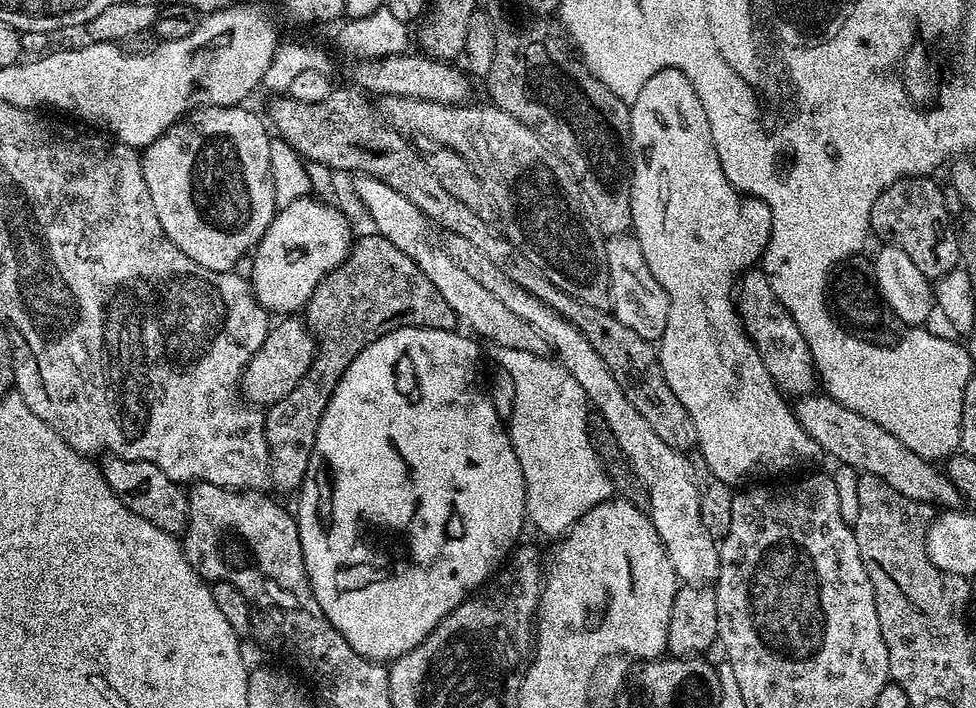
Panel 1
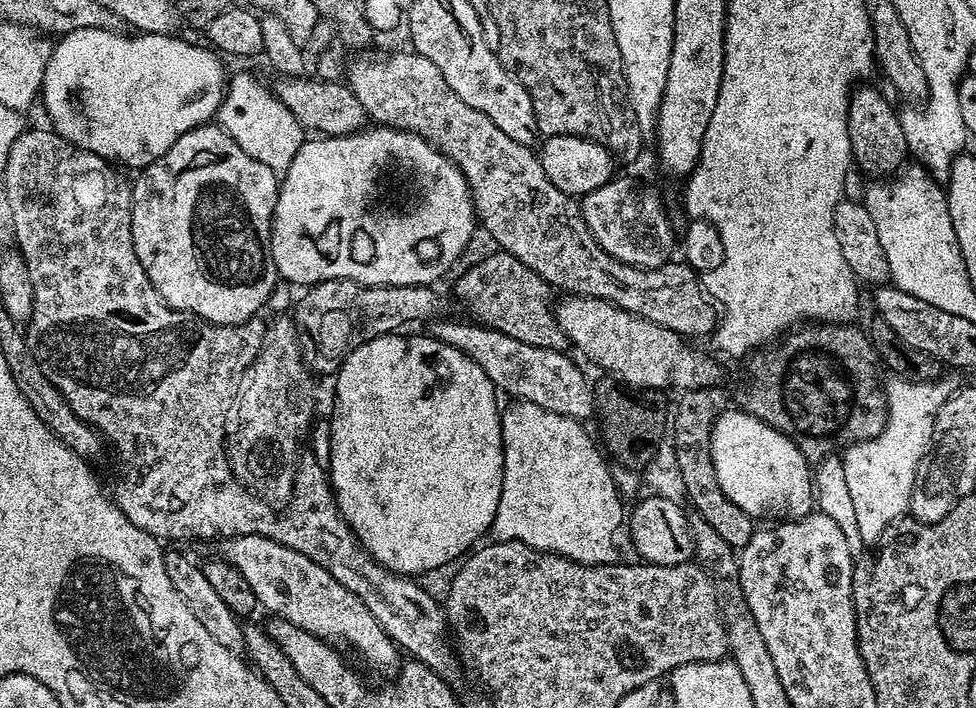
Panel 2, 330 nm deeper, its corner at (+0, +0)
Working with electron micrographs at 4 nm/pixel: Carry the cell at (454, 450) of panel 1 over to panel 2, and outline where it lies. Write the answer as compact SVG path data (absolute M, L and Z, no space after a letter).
M404 334L379 336L358 346L358 350L351 352L344 360L339 372L335 373L336 405L330 413L332 433L330 434L330 462L326 465L326 471L332 482L332 493L336 496L336 505L340 508L344 520L352 528L361 546L382 567L389 568L400 576L420 578L423 572L432 572L435 568L450 563L451 560L459 561L477 543L475 540L483 532L487 533L491 529L494 514L498 510L498 498L502 494L502 474L504 473L504 443L500 429L502 408L501 405L496 405L498 389L490 382L486 370L482 370L478 362L462 354L462 350L454 350L454 346L446 346L446 342L435 340L430 334L400 335Z

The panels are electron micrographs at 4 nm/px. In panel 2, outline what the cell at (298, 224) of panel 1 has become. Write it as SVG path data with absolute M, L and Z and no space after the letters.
M368 126L349 136L326 136L305 139L304 145L294 156L294 162L282 173L276 193L276 209L272 215L272 260L281 281L311 286L324 280L353 280L369 286L406 286L407 284L435 285L456 264L456 259L468 248L472 235L478 232L478 217L472 207L472 194L459 168L443 156L429 140L424 140L415 132L405 132L399 128Z

